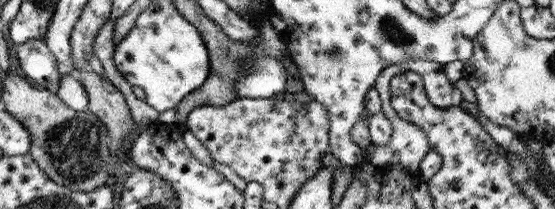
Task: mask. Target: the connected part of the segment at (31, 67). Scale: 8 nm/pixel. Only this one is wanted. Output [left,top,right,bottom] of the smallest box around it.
[16,39,61,93]

